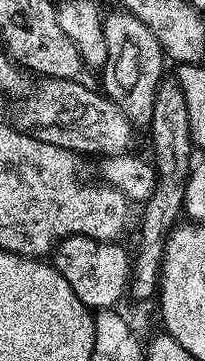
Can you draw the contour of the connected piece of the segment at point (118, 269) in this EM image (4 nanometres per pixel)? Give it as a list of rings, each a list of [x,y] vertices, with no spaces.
[[[65,236],[54,245],[53,263],[56,270],[65,282],[69,282],[69,286],[73,286],[73,294],[81,298],[86,308],[115,308],[118,300],[124,299],[132,265],[128,252],[126,254],[121,245],[119,242],[94,240],[92,236]]]

